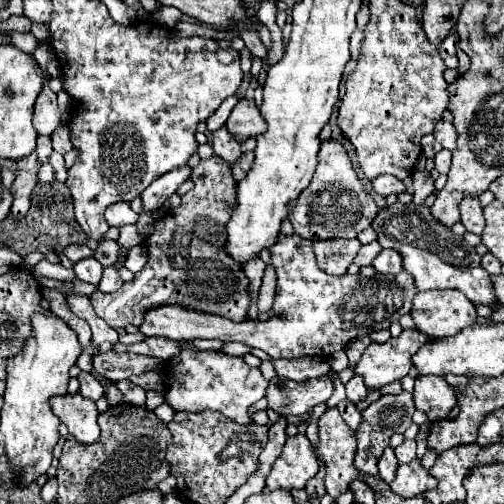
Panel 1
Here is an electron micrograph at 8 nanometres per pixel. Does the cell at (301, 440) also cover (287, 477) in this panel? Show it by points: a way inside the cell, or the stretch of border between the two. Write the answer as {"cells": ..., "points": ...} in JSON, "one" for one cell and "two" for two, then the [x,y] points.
{"cells":"one","points":[[301,460]]}

